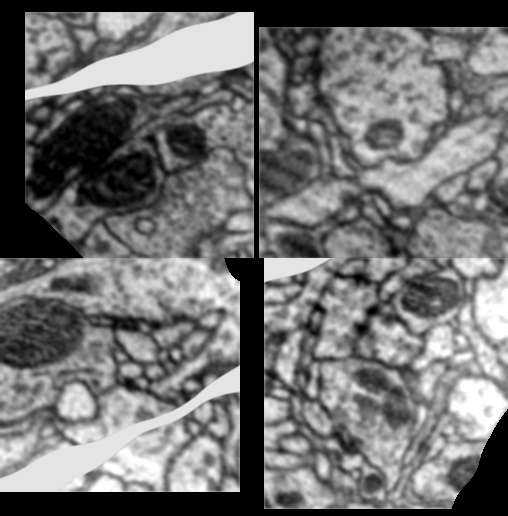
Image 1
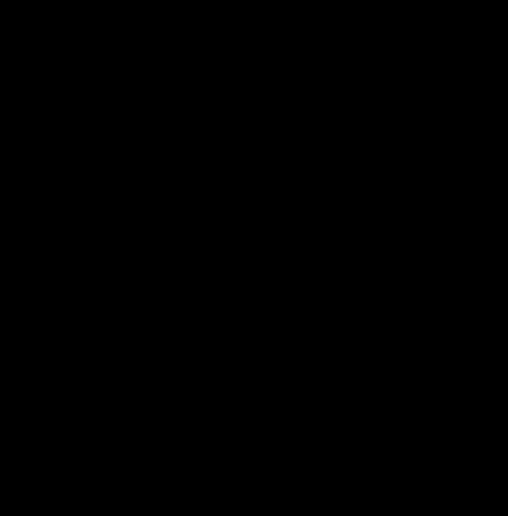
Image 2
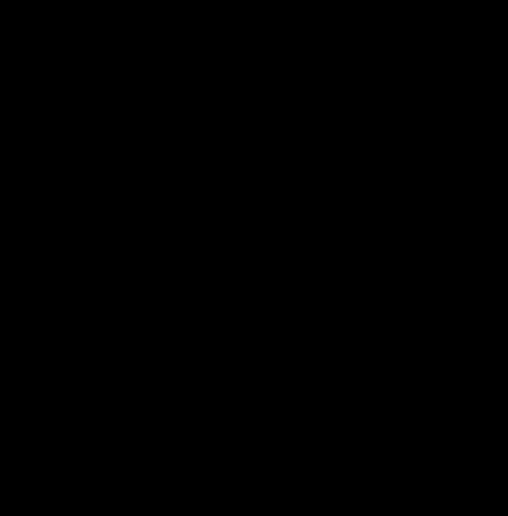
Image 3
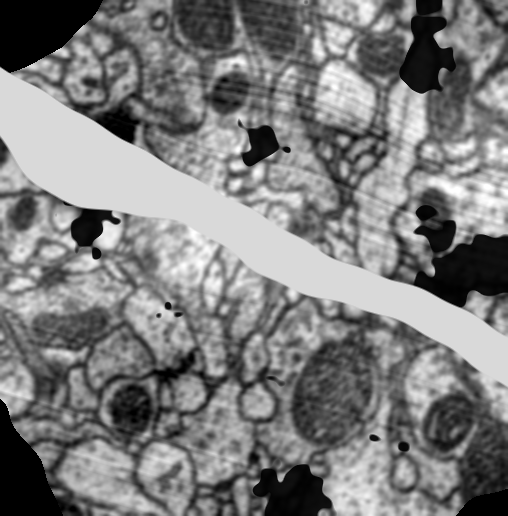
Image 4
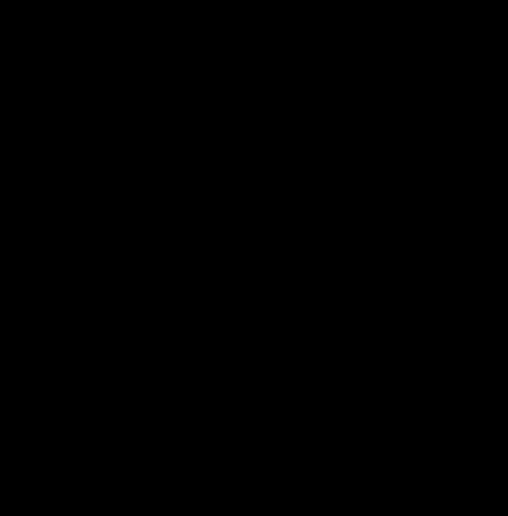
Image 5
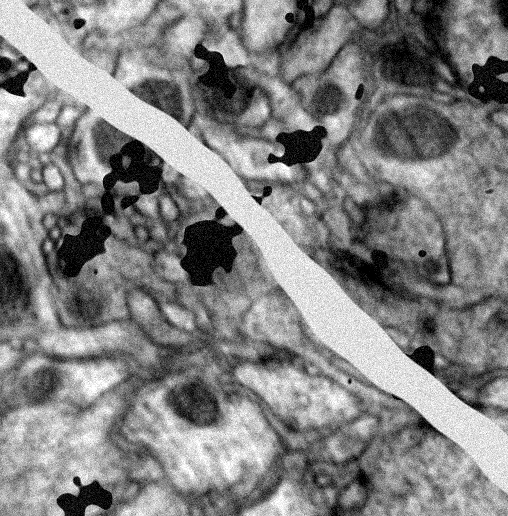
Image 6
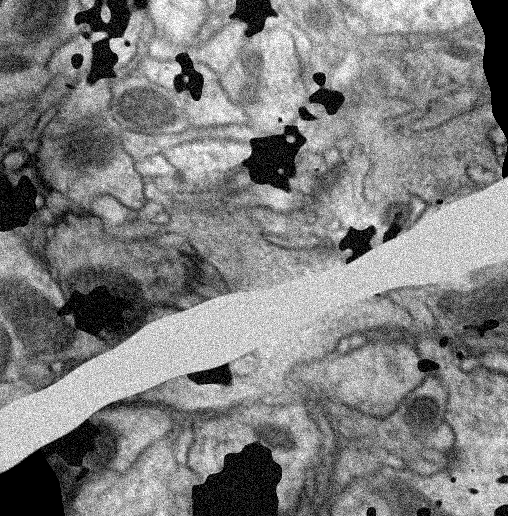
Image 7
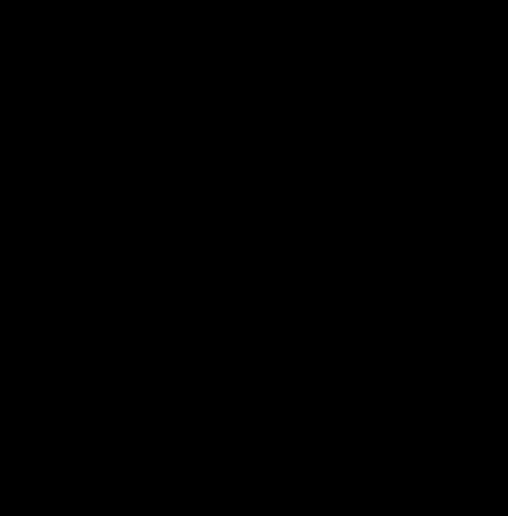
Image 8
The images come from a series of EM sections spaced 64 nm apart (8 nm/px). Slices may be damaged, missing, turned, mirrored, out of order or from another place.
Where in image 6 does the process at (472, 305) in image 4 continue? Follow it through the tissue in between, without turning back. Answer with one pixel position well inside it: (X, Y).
(143, 468)

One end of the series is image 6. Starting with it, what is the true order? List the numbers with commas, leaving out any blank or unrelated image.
6, 7, 1, 4

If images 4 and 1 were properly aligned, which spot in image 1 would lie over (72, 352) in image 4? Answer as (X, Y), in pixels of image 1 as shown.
(413, 375)

